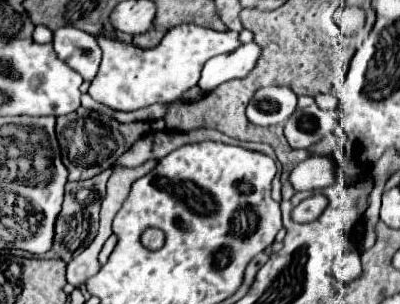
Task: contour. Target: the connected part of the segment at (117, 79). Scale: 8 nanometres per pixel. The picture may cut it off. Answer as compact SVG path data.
M177 25L167 31L163 41L153 49L131 47L131 43L121 43L119 39L97 37L103 51L103 61L99 73L91 81L89 95L119 111L135 111L149 107L153 103L177 101L187 89L197 85L203 65L221 53L235 51L239 43L239 33L235 31L213 31L199 25Z

